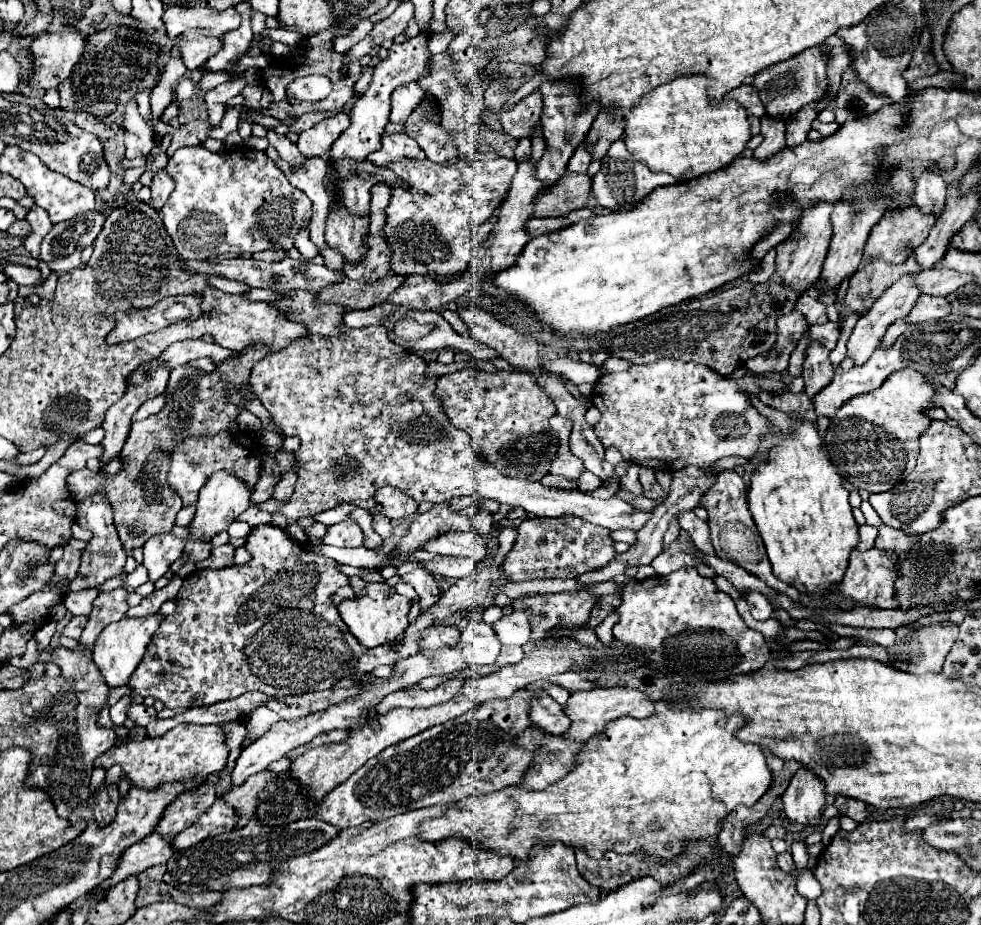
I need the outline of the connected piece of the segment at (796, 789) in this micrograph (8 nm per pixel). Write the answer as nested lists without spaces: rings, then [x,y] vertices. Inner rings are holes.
[[[799,769],[781,799],[785,805],[785,815],[791,821],[809,827],[819,825],[821,811],[825,805],[825,789],[823,783],[811,771]]]

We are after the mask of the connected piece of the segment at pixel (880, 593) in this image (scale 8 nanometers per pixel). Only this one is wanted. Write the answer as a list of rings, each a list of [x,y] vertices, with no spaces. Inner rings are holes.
[[[873,547],[869,551],[851,551],[849,567],[843,577],[843,583],[839,583],[839,589],[835,595],[853,597],[861,605],[877,607],[877,609],[897,609],[899,601],[895,599],[895,581],[899,577],[899,555],[893,551],[883,551],[879,547]]]

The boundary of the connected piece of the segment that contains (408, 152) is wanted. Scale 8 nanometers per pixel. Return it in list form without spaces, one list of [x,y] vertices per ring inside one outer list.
[[[395,133],[395,135],[383,135],[381,149],[377,153],[371,153],[367,159],[377,167],[389,167],[391,163],[401,159],[425,159],[425,153],[415,143],[415,139],[411,139],[405,133]]]

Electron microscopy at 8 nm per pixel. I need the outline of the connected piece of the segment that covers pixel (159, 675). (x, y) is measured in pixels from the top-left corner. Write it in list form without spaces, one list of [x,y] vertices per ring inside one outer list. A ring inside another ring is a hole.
[[[257,525],[251,529],[251,533],[247,535],[247,543],[245,543],[247,551],[253,555],[253,559],[245,565],[233,565],[213,571],[213,569],[205,569],[205,571],[195,571],[191,573],[185,581],[183,587],[177,595],[177,609],[173,615],[165,617],[159,625],[159,629],[155,631],[145,657],[141,659],[141,663],[137,665],[137,669],[131,675],[129,687],[141,695],[141,697],[153,697],[159,699],[165,707],[199,707],[199,705],[213,705],[219,701],[227,701],[227,699],[237,699],[249,691],[261,691],[265,695],[275,695],[275,697],[283,697],[283,695],[299,695],[299,693],[307,693],[307,691],[323,691],[323,689],[331,689],[339,679],[343,679],[353,665],[357,665],[357,659],[365,653],[363,645],[359,645],[357,639],[353,639],[353,635],[347,631],[347,625],[341,621],[335,603],[331,601],[331,595],[335,595],[335,591],[343,585],[349,583],[349,579],[337,569],[337,563],[329,557],[323,555],[313,555],[309,551],[305,551],[305,547],[299,547],[295,541],[289,539],[289,535],[275,527],[275,525]]]

